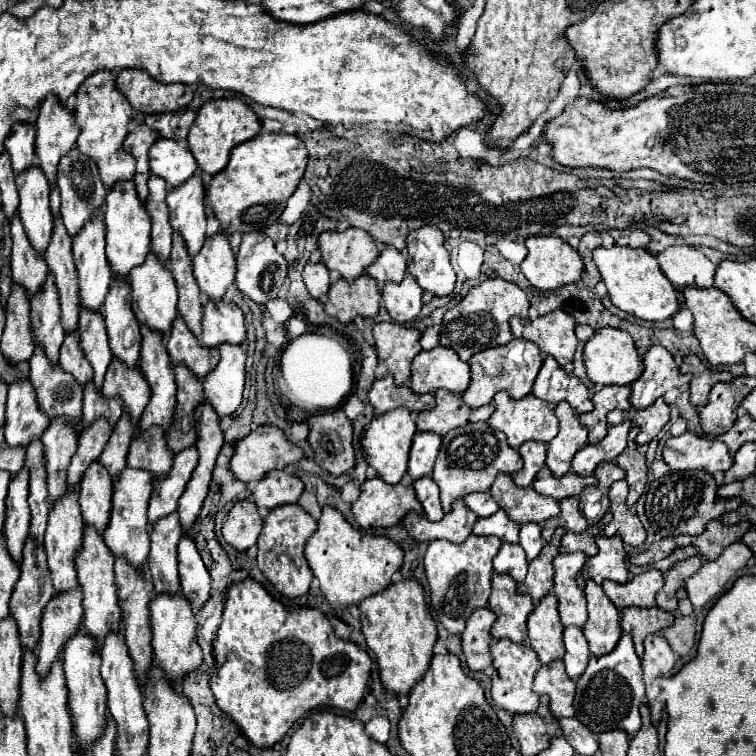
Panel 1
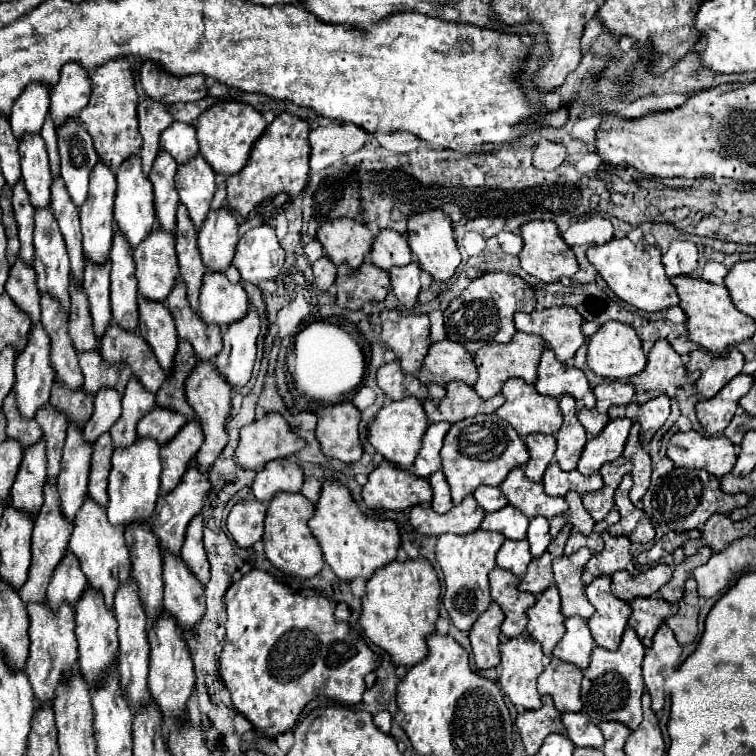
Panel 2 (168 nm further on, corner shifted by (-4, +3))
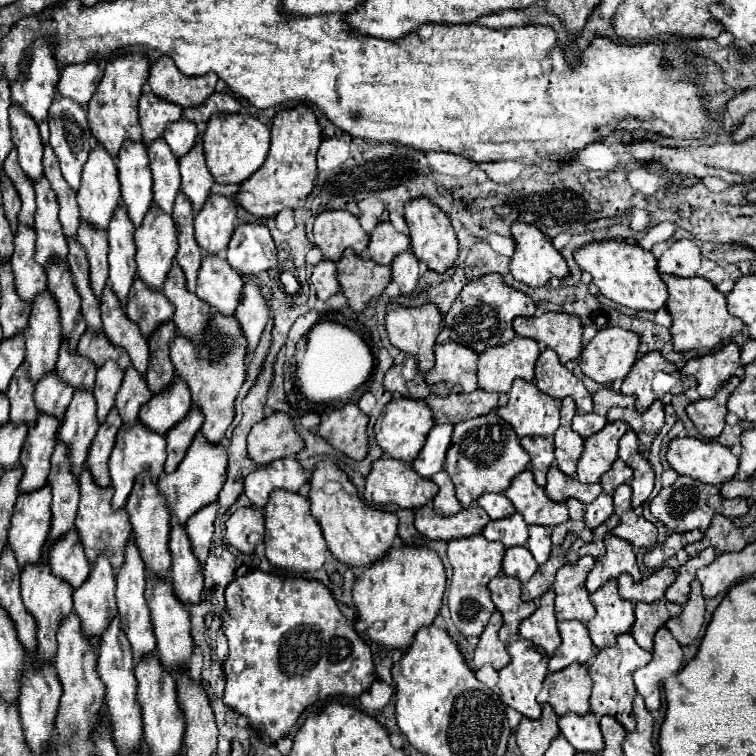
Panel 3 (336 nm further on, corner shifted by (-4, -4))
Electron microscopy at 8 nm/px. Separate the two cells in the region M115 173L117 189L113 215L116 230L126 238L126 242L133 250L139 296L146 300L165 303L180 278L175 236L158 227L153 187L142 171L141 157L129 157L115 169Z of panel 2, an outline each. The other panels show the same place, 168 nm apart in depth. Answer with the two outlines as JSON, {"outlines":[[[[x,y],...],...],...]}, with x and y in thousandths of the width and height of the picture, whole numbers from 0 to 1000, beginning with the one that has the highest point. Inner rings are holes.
{"outlines":[[[[185,206],[171,208],[157,222],[152,224],[152,229],[155,250],[149,284],[155,299],[153,304],[167,315],[173,331],[179,331],[190,319],[190,315],[209,302],[202,247],[188,226]]],[[[208,302],[176,331],[184,392],[218,401],[237,372],[231,312]]]]}

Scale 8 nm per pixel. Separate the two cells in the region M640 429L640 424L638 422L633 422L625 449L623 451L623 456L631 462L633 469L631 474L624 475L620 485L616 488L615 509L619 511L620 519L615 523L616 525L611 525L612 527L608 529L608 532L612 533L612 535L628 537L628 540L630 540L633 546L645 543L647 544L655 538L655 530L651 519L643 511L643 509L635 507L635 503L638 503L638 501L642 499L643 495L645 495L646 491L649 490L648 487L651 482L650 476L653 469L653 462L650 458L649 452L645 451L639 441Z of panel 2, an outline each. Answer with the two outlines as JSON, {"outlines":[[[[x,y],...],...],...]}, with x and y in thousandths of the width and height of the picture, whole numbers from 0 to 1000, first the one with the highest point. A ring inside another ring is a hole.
{"outlines":[[[[837,558],[832,578],[824,597],[824,603],[835,611],[837,620],[835,630],[837,644],[833,646],[832,659],[836,665],[844,665],[858,648],[860,630],[862,618],[862,607],[858,598],[854,598],[845,583],[847,561]]],[[[835,627],[825,628],[825,632],[815,646],[813,673],[820,679],[820,687],[815,694],[808,694],[804,704],[810,708],[831,710],[835,720],[848,721],[861,717],[866,712],[864,692],[851,673],[840,671],[832,659],[833,646],[837,644]]]]}

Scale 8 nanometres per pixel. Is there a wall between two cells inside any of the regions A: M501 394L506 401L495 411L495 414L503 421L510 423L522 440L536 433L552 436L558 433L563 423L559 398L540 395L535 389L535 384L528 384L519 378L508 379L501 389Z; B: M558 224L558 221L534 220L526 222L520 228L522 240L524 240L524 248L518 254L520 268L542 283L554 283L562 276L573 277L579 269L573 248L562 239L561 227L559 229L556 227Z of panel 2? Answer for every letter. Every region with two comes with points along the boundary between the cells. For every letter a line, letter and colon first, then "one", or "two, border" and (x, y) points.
A: one
B: one

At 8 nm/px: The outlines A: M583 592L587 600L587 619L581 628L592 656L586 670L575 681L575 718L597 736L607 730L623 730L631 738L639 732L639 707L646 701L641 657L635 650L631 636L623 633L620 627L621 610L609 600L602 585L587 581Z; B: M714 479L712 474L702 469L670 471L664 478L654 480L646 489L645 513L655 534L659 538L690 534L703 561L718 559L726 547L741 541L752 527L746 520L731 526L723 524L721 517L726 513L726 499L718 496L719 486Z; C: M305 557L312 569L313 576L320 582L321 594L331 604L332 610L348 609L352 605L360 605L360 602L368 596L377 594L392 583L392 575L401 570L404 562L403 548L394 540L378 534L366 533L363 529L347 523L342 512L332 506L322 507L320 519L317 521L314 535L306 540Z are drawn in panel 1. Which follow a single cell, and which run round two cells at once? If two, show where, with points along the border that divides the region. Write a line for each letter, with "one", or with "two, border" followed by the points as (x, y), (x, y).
A: two, border (623, 633), (608, 653), (597, 656), (592, 655)
B: two, border (720, 519), (712, 519), (698, 535), (693, 537)
C: one

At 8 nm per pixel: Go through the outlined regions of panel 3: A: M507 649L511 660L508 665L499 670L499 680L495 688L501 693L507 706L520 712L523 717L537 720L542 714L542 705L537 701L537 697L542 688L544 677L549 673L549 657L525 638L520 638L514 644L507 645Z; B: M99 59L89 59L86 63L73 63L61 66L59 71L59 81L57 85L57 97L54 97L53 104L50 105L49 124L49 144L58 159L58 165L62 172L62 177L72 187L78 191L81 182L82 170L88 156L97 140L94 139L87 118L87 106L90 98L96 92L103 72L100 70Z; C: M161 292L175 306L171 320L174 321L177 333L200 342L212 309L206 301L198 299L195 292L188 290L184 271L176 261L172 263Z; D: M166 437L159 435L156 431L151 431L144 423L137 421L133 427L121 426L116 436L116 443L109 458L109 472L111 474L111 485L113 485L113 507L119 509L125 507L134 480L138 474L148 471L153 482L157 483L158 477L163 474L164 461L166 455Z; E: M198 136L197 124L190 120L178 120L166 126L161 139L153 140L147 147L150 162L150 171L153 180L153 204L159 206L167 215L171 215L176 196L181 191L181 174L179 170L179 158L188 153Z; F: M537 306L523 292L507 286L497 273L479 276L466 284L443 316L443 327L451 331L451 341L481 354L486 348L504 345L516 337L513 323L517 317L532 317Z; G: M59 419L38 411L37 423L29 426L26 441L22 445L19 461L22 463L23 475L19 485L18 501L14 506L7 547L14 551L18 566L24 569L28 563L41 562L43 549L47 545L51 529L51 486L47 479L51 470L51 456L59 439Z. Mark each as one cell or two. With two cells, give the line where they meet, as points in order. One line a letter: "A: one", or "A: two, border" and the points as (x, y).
A: one
B: two, border (58, 96), (75, 99), (86, 109)
C: one
D: one
E: two, border (161, 139), (165, 141), (178, 159)
F: one
G: two, border (47, 483), (36, 490), (20, 493)

